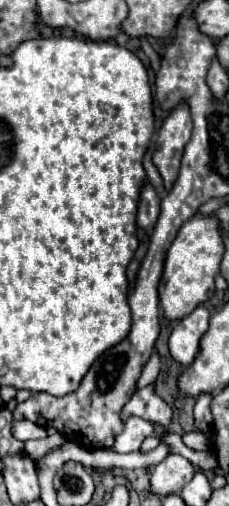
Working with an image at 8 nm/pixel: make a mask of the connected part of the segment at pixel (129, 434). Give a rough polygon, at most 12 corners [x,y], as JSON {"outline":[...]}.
{"outline":[[129,416],[115,452],[137,452],[155,424]]}

